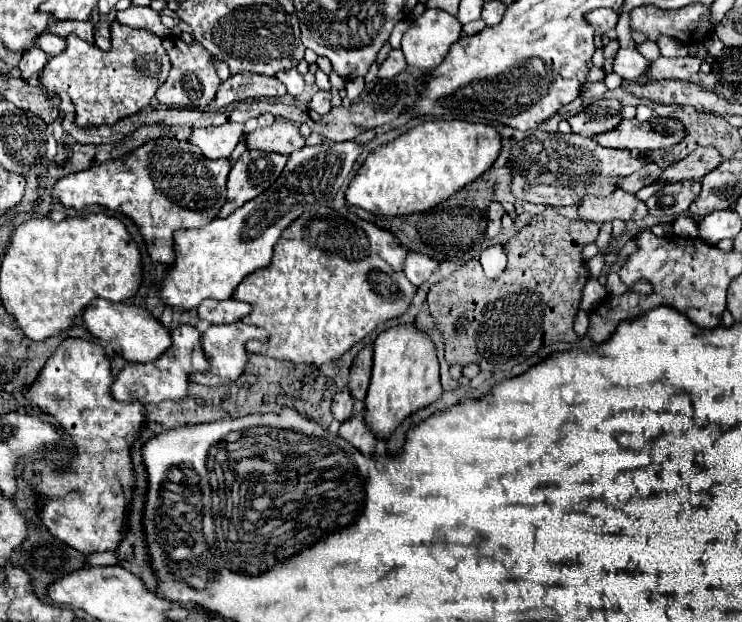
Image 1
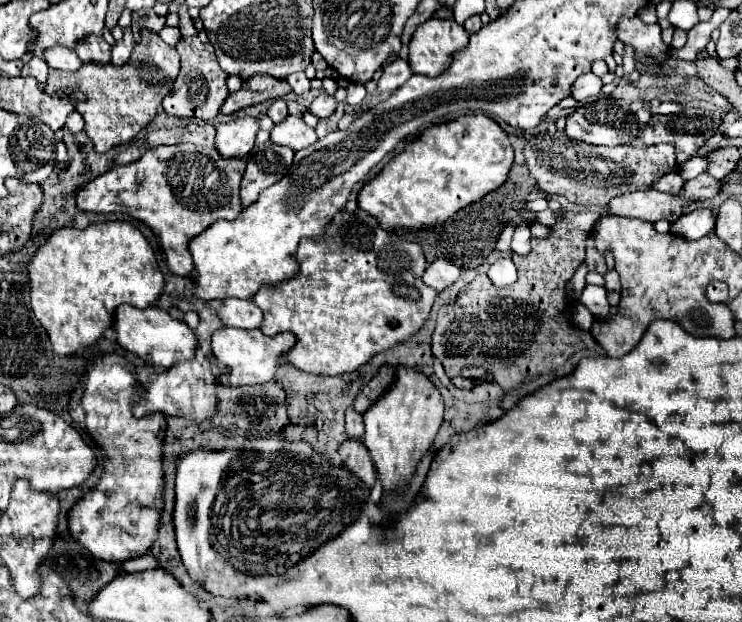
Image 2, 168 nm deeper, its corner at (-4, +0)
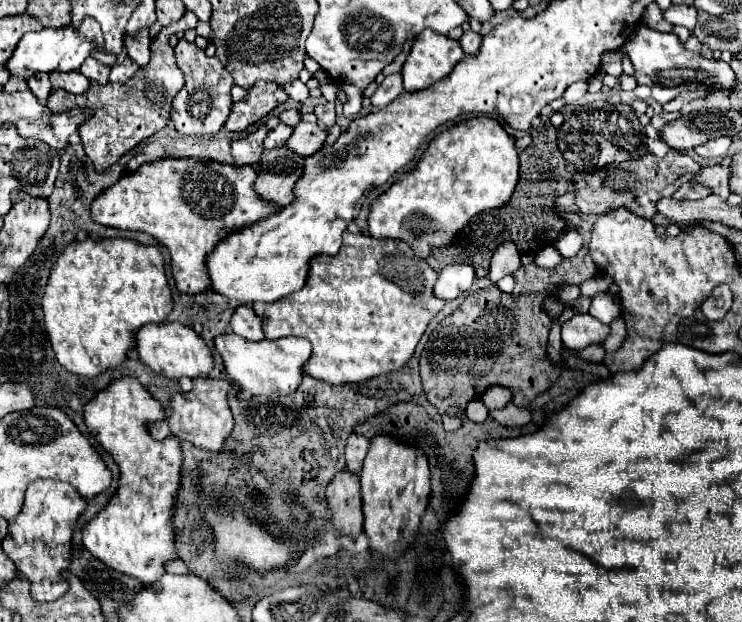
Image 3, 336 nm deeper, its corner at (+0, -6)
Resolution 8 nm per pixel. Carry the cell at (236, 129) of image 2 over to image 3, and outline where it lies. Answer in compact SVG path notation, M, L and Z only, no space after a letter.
M259 126L257 132L249 134L247 138L241 138L241 140L235 140L231 144L231 150L233 150L233 158L239 166L257 166L259 160L261 160L261 154L263 154L263 140L267 138L267 134L271 132L271 128L267 126Z

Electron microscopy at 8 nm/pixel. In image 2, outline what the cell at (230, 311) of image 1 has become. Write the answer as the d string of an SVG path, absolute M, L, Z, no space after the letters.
M239 298L223 300L221 308L217 310L217 316L225 326L247 328L247 330L259 328L263 320L263 314L253 300L239 300Z

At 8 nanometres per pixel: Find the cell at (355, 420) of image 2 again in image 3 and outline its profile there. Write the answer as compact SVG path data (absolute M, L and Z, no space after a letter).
M351 434L347 438L347 446L345 446L347 470L351 470L353 474L359 474L359 470L363 468L363 460L367 456L367 450L369 450L369 440L365 440L359 434Z

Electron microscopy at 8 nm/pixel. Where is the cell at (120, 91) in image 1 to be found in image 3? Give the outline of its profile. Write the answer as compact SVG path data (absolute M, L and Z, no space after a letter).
M186 10L183 18L161 30L161 34L151 44L151 62L141 68L131 80L125 84L105 84L99 86L91 82L87 94L83 94L85 106L93 110L93 116L79 126L79 136L85 148L85 154L93 162L97 172L105 172L111 164L115 164L123 154L135 148L141 140L153 136L169 122L173 96L185 86L183 72L175 62L175 52L169 46L169 37L179 31L197 28L197 17Z

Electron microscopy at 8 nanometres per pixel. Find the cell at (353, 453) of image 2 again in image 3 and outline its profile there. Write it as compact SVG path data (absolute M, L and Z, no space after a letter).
M343 470L327 486L327 508L333 526L345 536L359 536L363 530L359 476Z

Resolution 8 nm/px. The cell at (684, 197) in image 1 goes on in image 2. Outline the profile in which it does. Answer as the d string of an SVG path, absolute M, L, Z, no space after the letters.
M703 172L697 178L687 180L685 186L681 188L681 194L675 194L675 196L691 200L691 202L703 202L703 200L709 200L709 198L717 196L719 186L721 186L719 180L715 180L707 172Z

